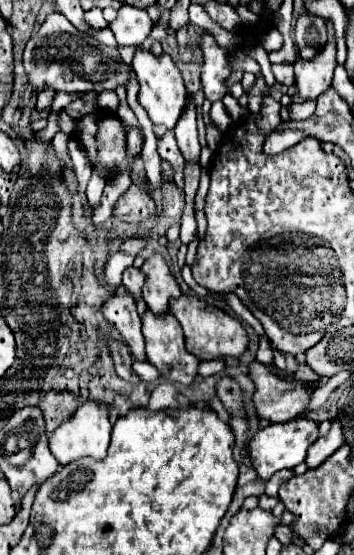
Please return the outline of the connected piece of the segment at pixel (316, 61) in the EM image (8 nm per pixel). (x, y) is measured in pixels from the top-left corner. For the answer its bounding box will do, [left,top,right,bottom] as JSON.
[294,19,336,99]

